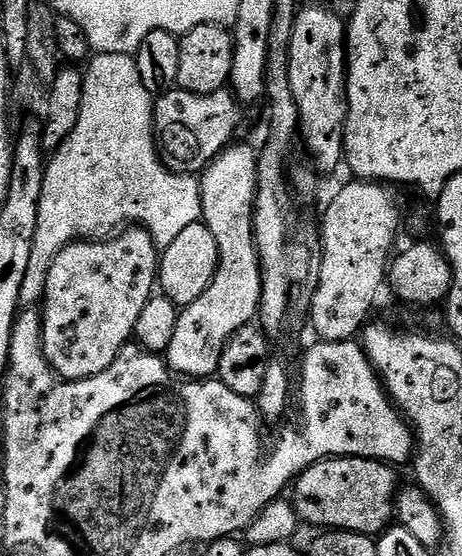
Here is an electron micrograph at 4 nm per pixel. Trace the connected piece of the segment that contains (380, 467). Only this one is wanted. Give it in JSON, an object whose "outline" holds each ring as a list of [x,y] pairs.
{"outline":[[[324,458],[321,462],[315,462],[311,467],[293,483],[295,498],[293,505],[300,523],[311,526],[323,526],[319,528],[330,528],[331,530],[348,530],[354,534],[365,534],[378,536],[392,525],[395,514],[395,499],[400,489],[401,481],[397,475],[396,467],[377,460],[368,458]]]}

